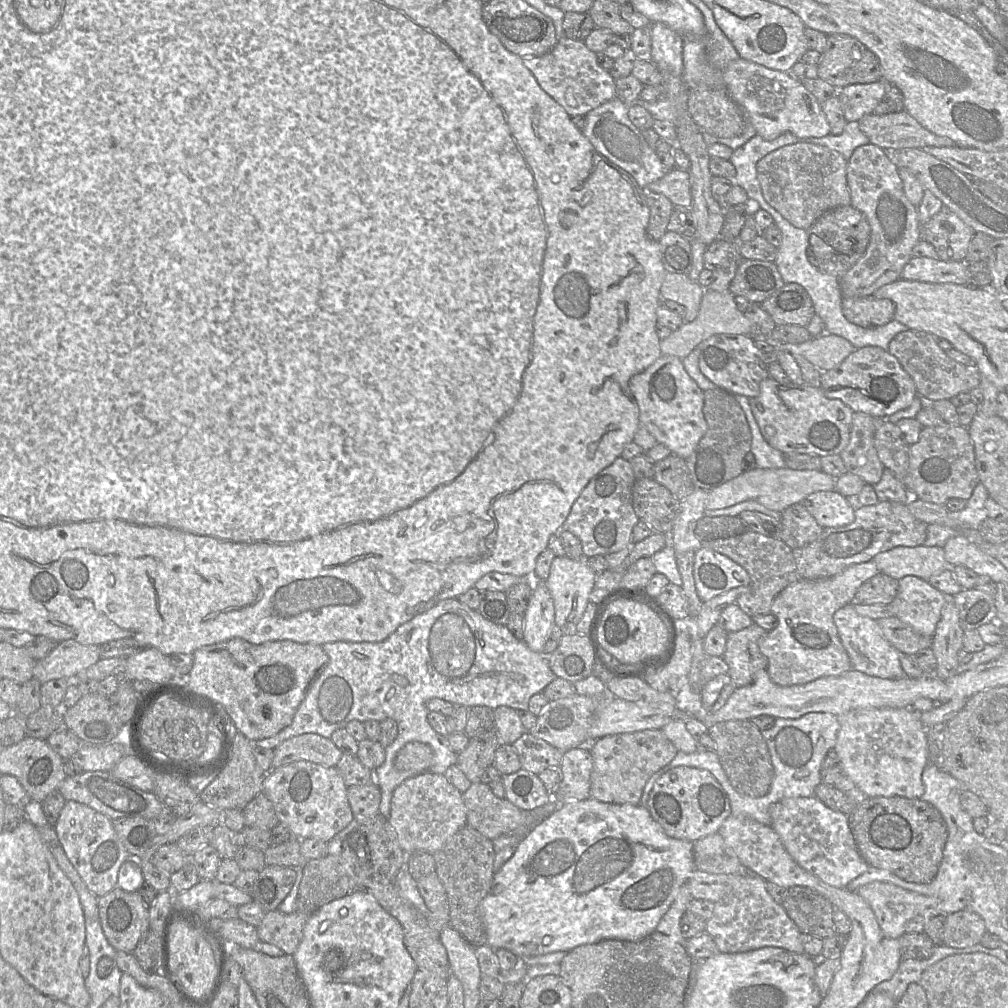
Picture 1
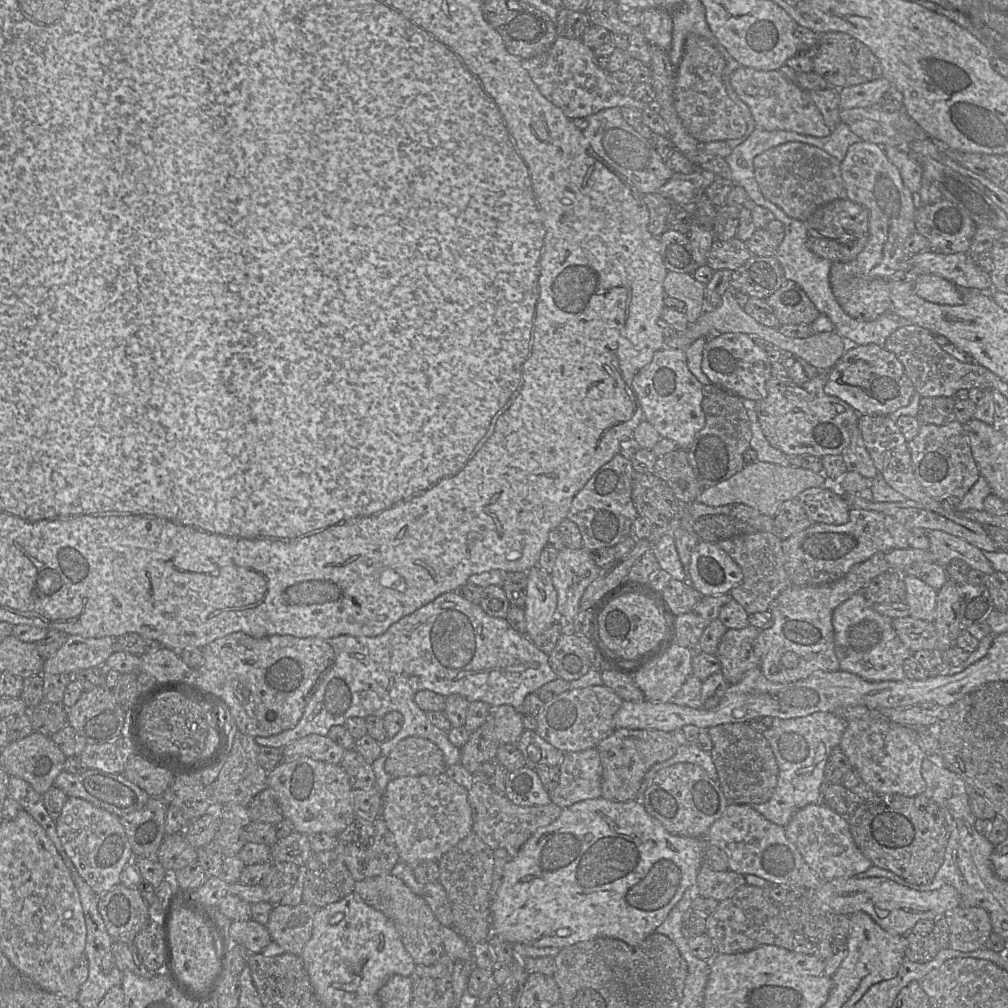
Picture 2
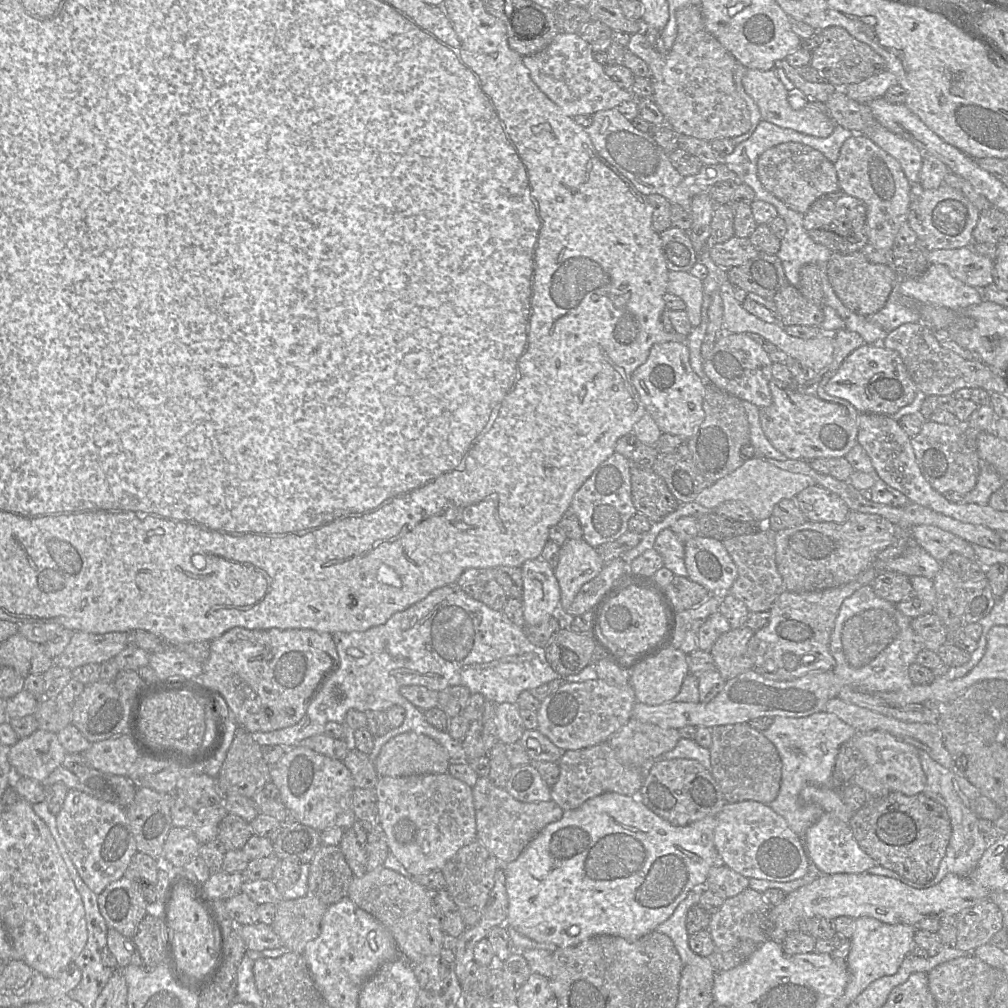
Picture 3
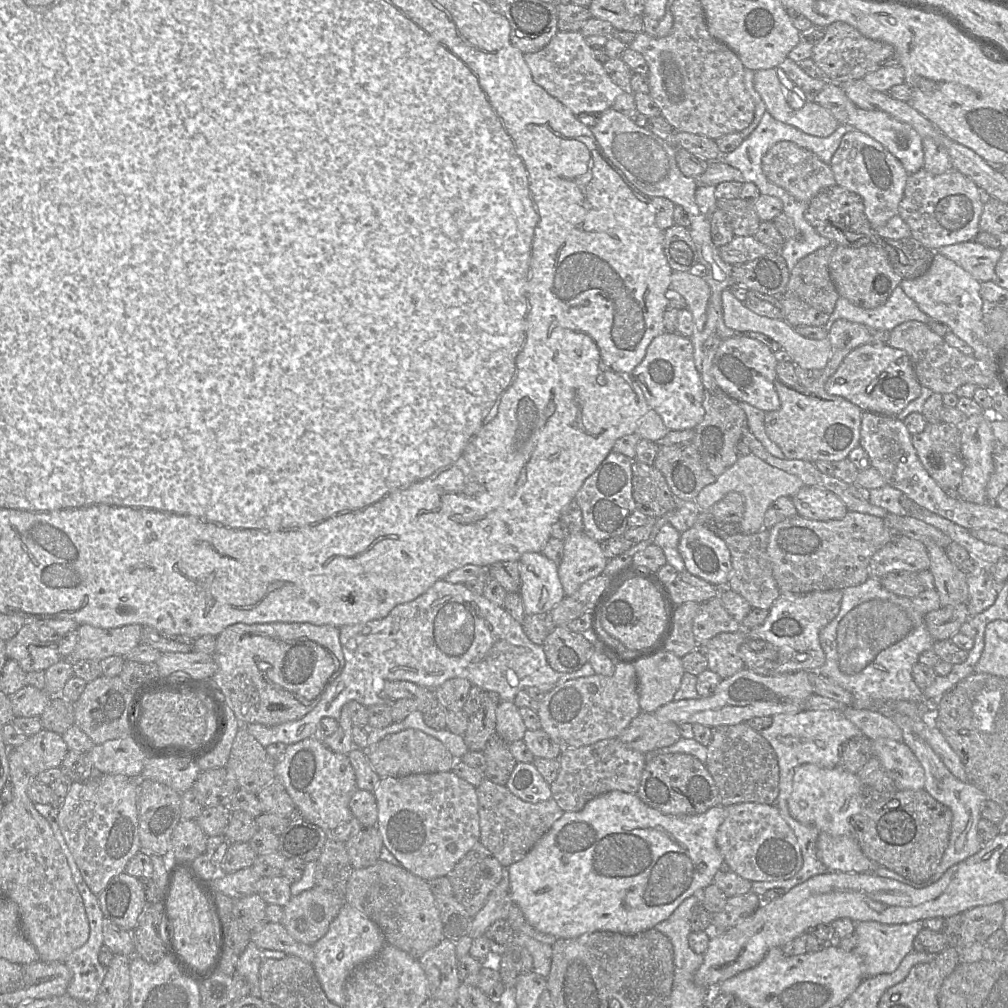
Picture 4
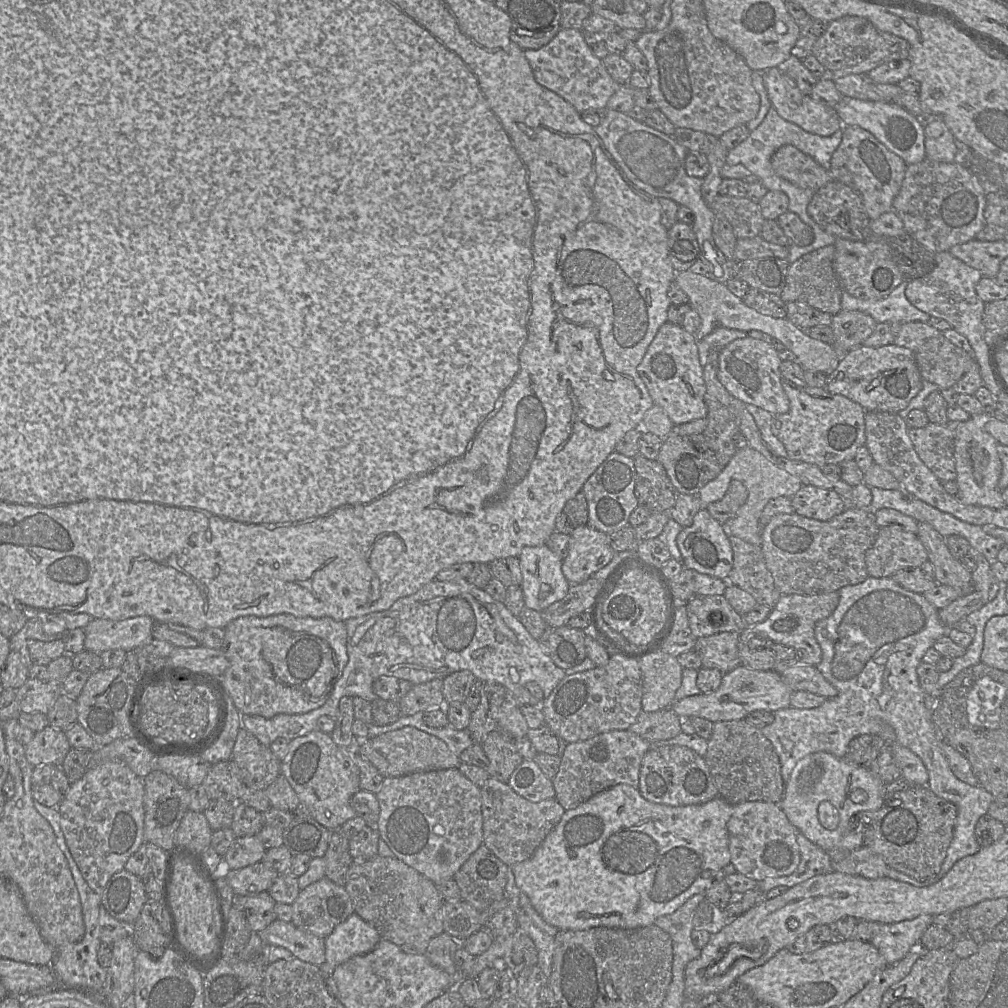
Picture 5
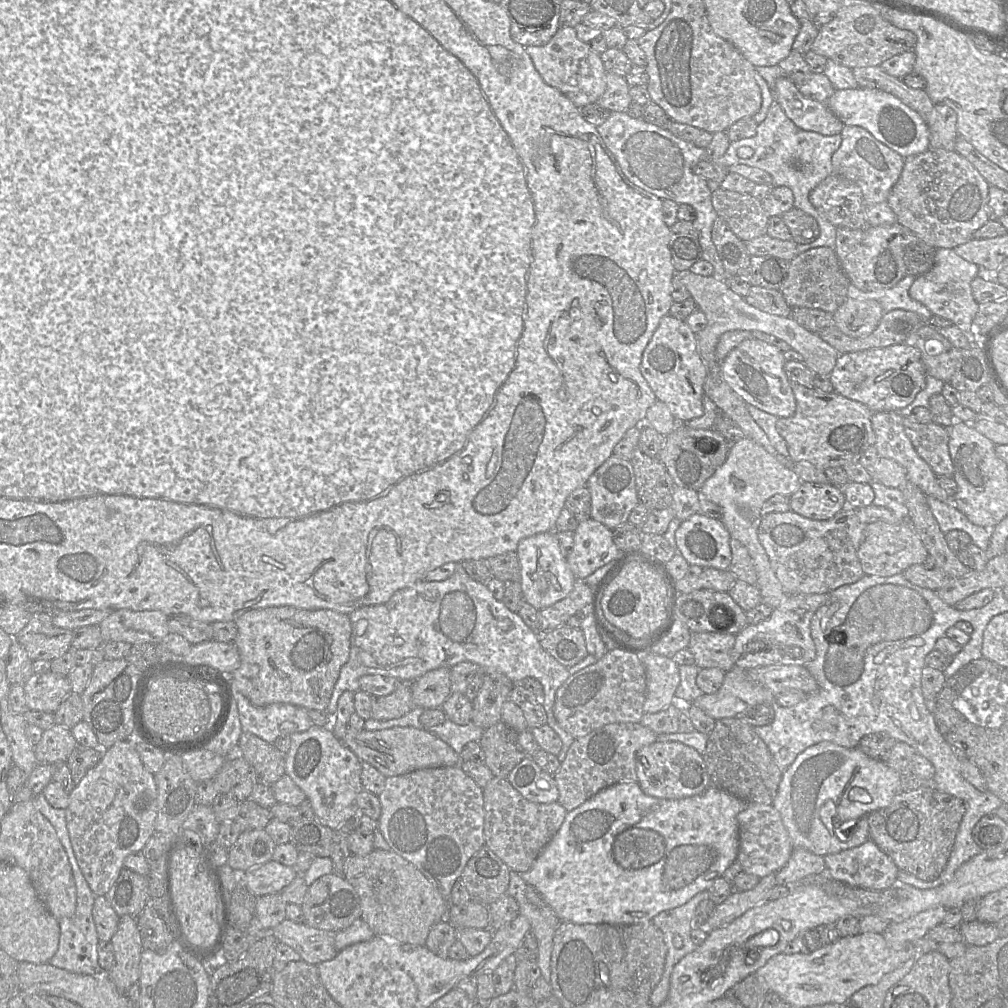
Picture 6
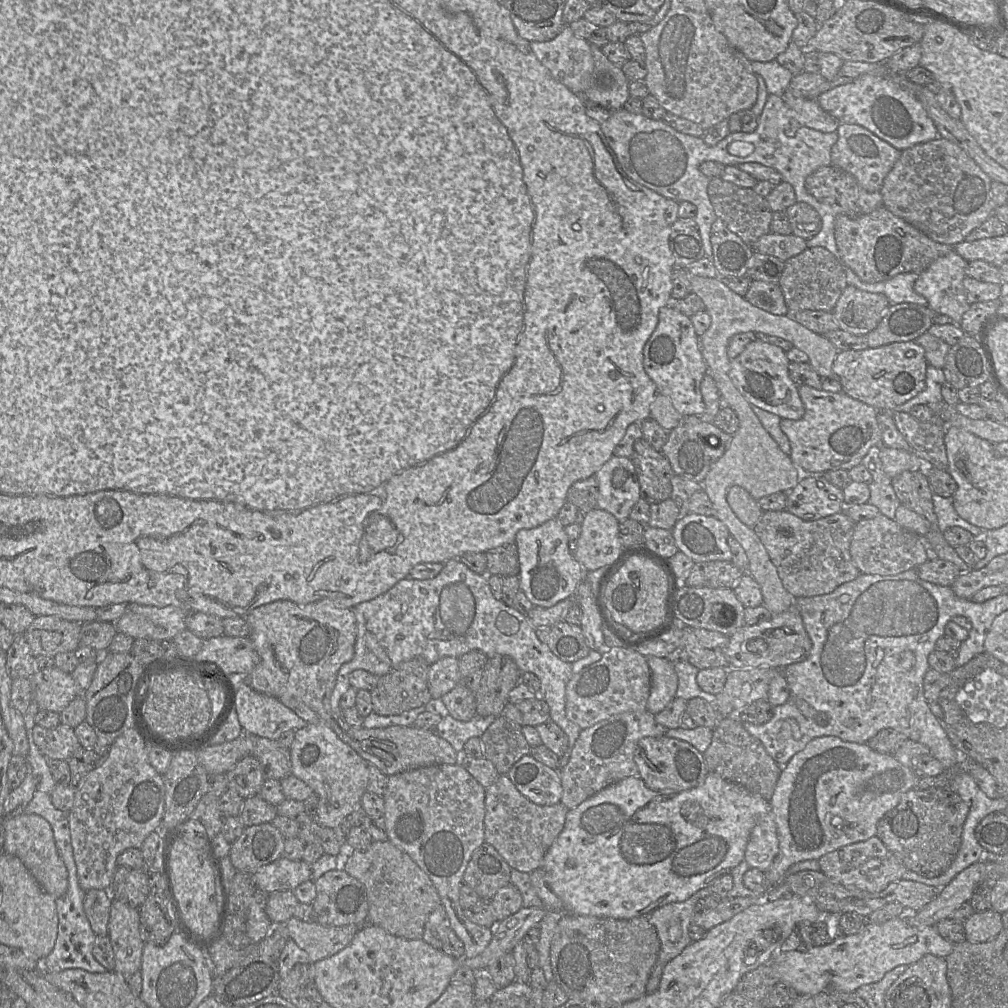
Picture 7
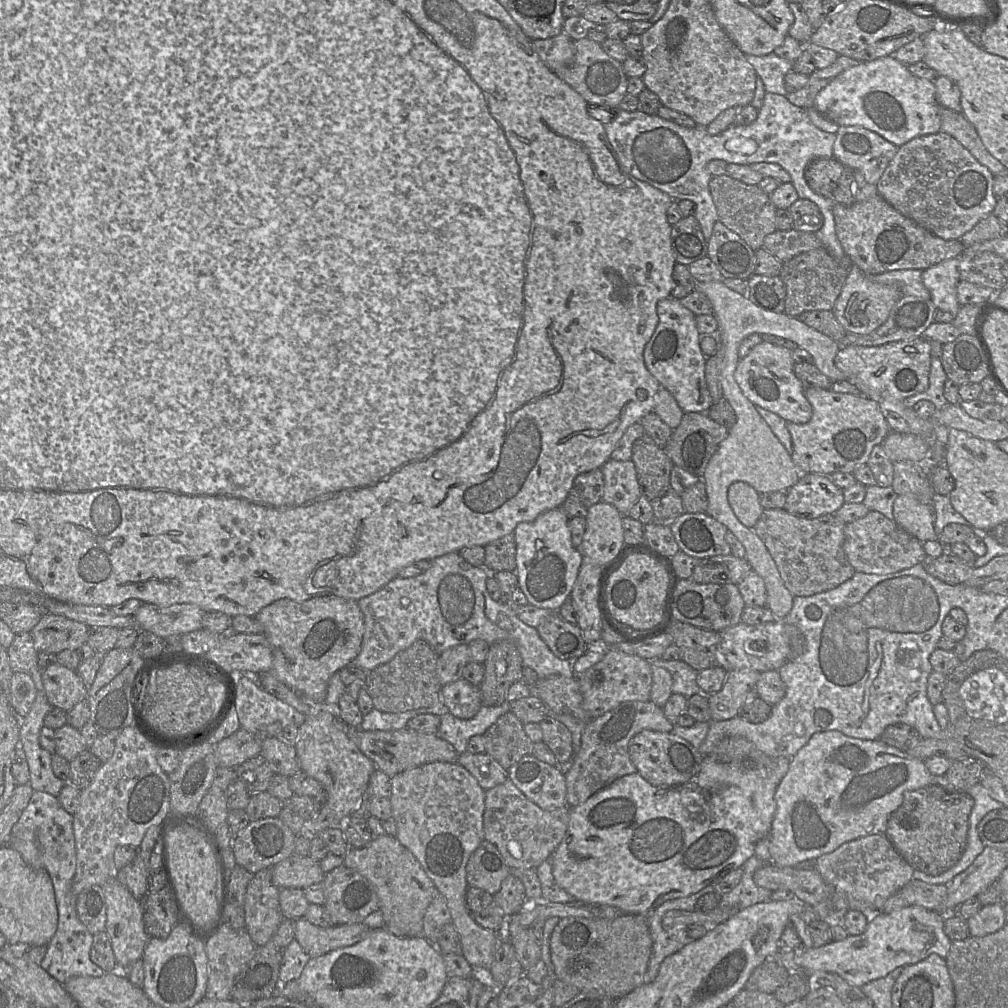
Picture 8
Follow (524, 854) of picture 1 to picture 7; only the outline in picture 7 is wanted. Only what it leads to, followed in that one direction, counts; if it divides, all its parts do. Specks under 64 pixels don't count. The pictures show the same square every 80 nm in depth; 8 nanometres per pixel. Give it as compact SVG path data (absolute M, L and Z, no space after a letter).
M708 773L704 781L697 787L673 793L661 793L651 790L639 776L628 777L607 786L583 801L576 808L568 811L563 830L544 855L539 868L544 871L547 886L562 901L566 914L613 919L648 916L649 913L660 906L687 900L696 891L711 887L719 877L729 873L744 859L750 833L758 819L770 810L770 802L761 796L751 793L744 787L729 782L714 773Z

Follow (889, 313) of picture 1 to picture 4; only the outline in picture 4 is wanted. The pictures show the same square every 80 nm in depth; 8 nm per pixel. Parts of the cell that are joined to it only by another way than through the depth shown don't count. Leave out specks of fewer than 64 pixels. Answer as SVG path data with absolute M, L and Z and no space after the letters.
M881 240L858 248L836 246L830 258L829 272L839 296L864 309L884 304L902 281L902 277L890 264Z

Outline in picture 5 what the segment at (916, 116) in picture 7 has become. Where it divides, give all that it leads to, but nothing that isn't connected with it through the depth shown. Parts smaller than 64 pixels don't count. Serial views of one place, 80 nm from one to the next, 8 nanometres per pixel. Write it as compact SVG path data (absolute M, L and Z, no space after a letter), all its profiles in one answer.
M843 96L834 109L842 124L867 130L906 165L919 163L926 158L924 124L905 108L893 102L864 101Z

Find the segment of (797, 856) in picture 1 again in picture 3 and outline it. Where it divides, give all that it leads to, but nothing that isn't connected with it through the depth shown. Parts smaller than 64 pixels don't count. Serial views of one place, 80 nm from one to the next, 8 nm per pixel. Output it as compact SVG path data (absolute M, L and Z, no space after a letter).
M824 812L802 837L807 856L822 874L860 874L878 865L858 845L848 823Z

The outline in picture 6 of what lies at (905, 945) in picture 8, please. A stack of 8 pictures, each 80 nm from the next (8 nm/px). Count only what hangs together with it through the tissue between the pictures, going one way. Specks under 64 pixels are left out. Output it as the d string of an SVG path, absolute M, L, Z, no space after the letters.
M858 933L841 937L836 942L811 953L779 953L755 972L768 992L777 993L789 1006L811 1007L835 1003L845 1005L851 996L867 985L877 984L881 978L901 966L910 958L938 951L949 960L963 955L967 945L963 940L955 943L937 943L927 937L911 942L900 951L891 949L881 933Z

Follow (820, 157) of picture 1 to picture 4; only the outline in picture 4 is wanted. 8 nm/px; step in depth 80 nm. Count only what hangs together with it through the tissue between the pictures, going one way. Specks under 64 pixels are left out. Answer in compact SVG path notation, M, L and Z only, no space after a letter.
M789 141L778 142L765 153L762 170L770 182L805 203L809 203L822 189L836 184L830 165L821 161L813 152Z

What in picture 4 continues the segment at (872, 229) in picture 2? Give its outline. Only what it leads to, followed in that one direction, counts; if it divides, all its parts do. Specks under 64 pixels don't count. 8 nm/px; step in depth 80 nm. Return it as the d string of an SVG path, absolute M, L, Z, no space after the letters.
M858 130L847 132L832 157L830 168L837 185L862 198L864 213L873 231L898 214L909 174L902 163L881 143Z

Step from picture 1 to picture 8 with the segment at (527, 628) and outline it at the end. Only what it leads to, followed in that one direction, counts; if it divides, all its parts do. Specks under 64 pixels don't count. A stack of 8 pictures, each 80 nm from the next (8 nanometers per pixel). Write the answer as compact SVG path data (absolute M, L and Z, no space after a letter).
M555 508L539 515L534 521L519 523L513 531L518 587L529 604L536 607L558 611L570 597L576 582L583 556L572 545L568 521L562 508Z

